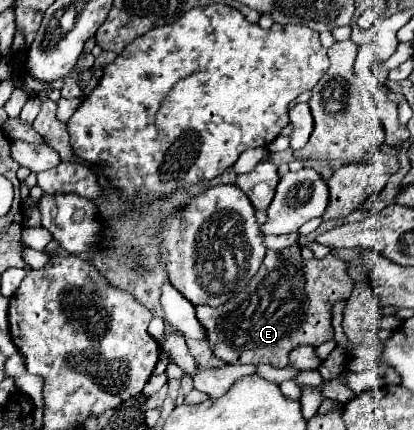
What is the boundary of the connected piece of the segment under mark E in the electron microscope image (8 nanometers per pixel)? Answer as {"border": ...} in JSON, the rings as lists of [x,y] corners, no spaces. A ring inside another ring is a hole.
{"border":[[[295,245],[295,247],[285,247],[281,251],[267,251],[261,269],[249,281],[249,285],[241,293],[237,293],[235,299],[227,301],[217,309],[199,305],[197,319],[207,329],[207,339],[215,357],[223,359],[225,363],[231,365],[273,363],[273,367],[287,367],[287,355],[291,349],[299,345],[319,347],[321,343],[333,339],[331,305],[337,299],[349,299],[351,293],[353,293],[353,281],[347,275],[347,265],[341,259],[327,255],[323,259],[305,261],[301,257],[299,245]]]}

